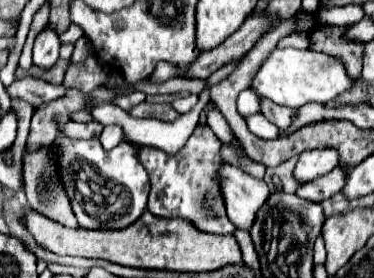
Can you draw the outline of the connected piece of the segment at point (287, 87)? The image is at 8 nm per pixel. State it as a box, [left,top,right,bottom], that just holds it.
[251,49,351,109]

